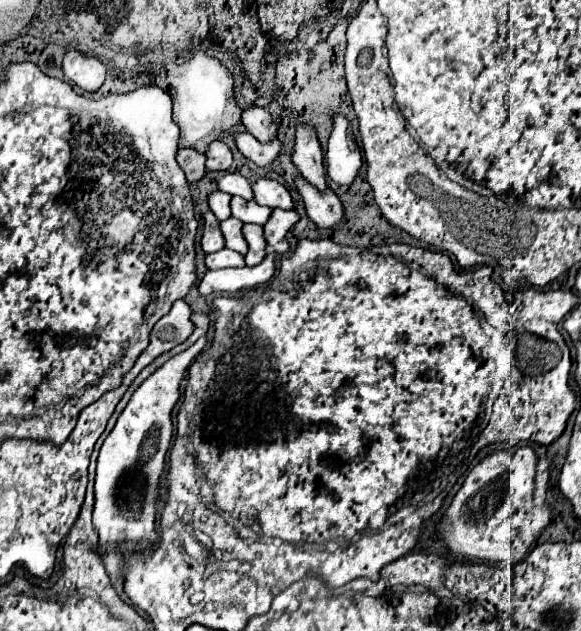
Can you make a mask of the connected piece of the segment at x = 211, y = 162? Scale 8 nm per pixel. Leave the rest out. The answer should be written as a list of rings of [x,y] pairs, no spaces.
[[[215,140],[207,150],[207,170],[227,170],[233,162],[233,154],[223,140]]]

